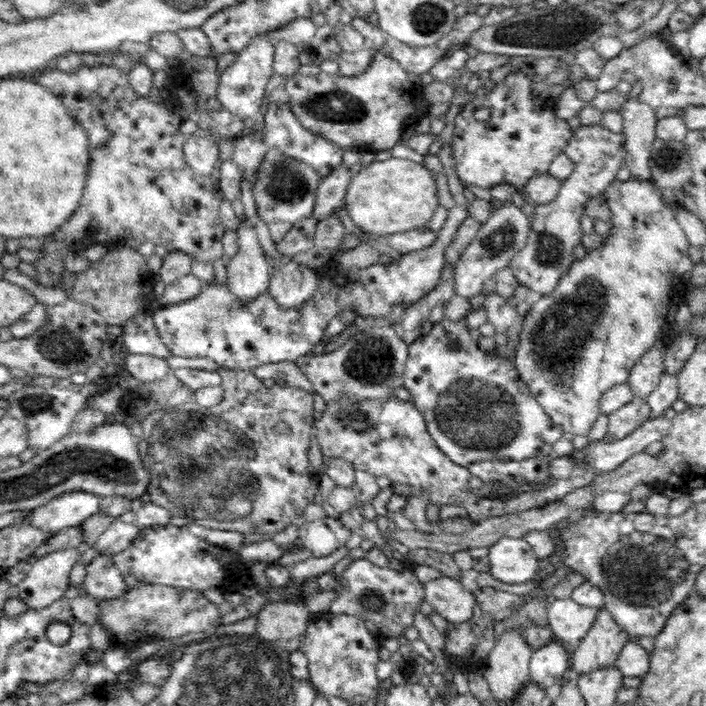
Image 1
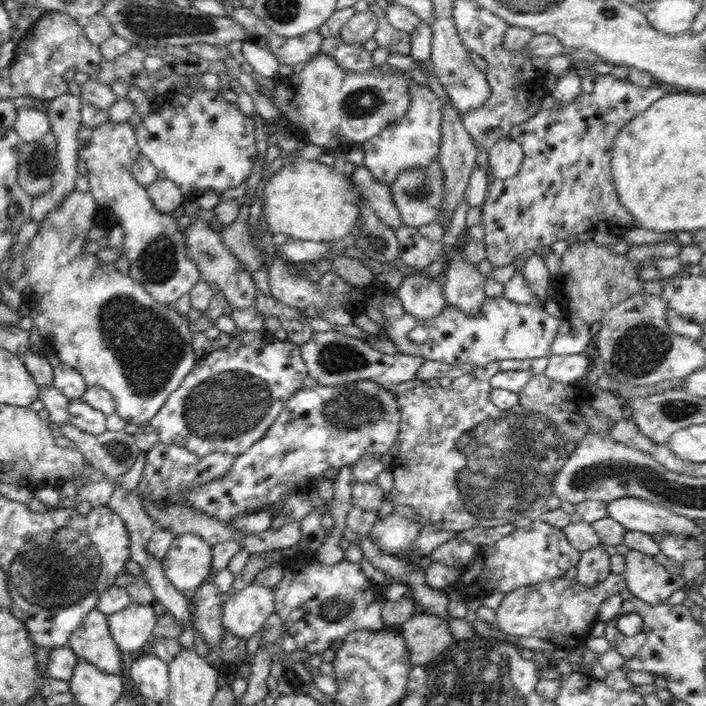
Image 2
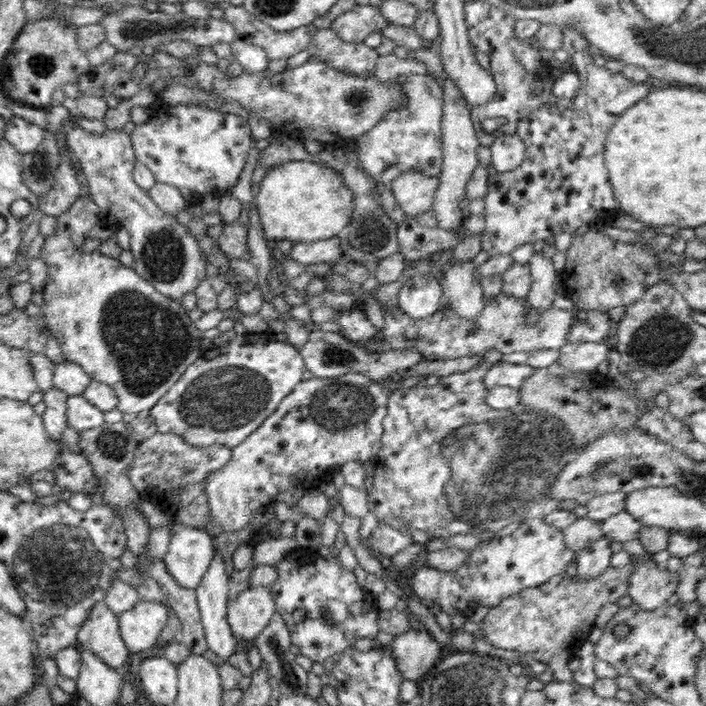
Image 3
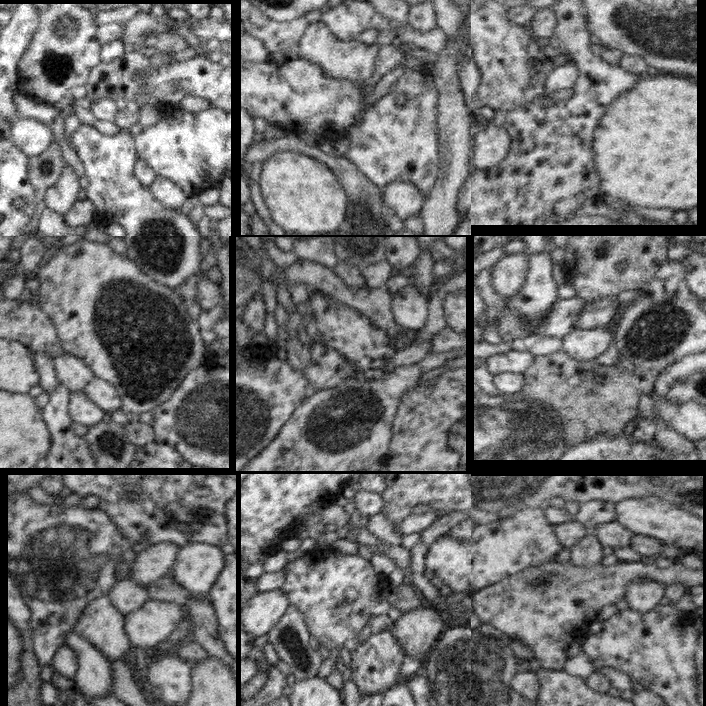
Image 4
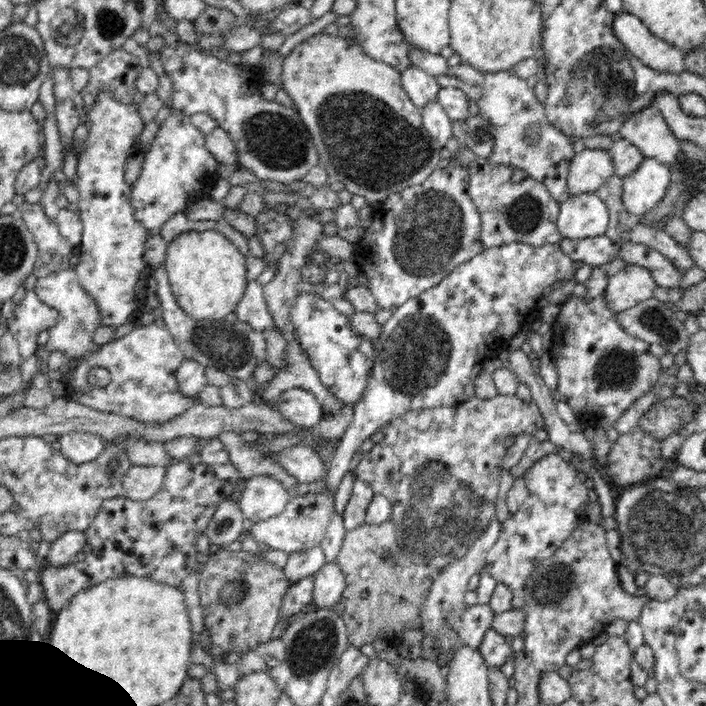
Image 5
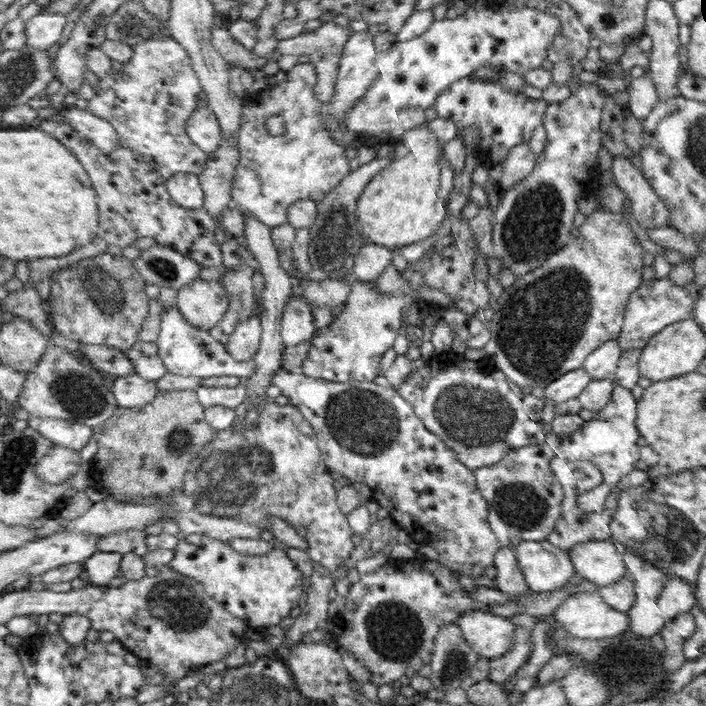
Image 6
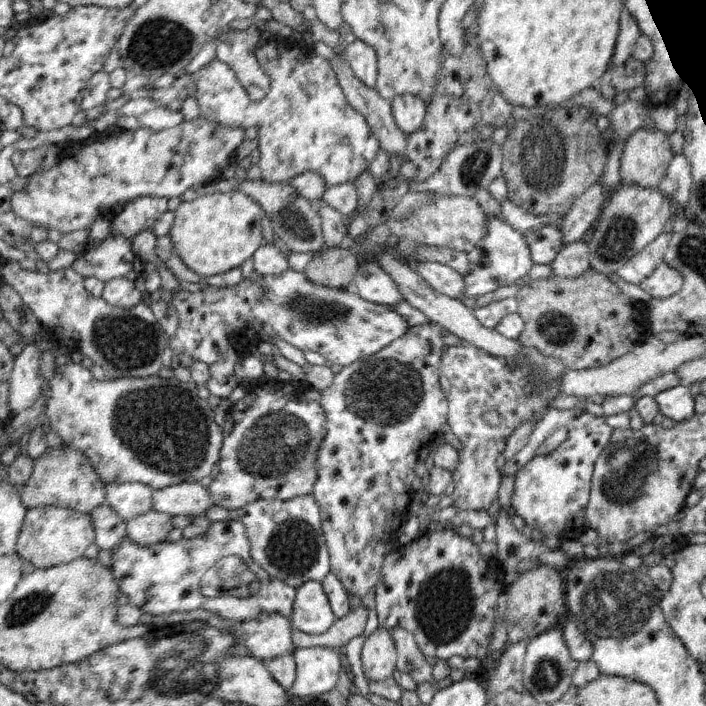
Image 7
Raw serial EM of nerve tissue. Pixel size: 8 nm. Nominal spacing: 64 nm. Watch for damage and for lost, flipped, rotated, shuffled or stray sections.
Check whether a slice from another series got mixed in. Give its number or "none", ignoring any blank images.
none

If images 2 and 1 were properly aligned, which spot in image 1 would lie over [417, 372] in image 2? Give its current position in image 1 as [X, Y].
[295, 373]

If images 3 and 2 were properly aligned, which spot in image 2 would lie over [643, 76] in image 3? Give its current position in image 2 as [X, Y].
[651, 82]

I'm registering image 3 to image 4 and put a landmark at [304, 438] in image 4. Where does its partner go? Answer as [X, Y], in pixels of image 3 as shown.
[304, 414]

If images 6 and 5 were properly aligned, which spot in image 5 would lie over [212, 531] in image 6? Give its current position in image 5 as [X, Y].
[487, 540]

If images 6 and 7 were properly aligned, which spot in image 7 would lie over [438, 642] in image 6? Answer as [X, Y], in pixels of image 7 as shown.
[414, 637]

